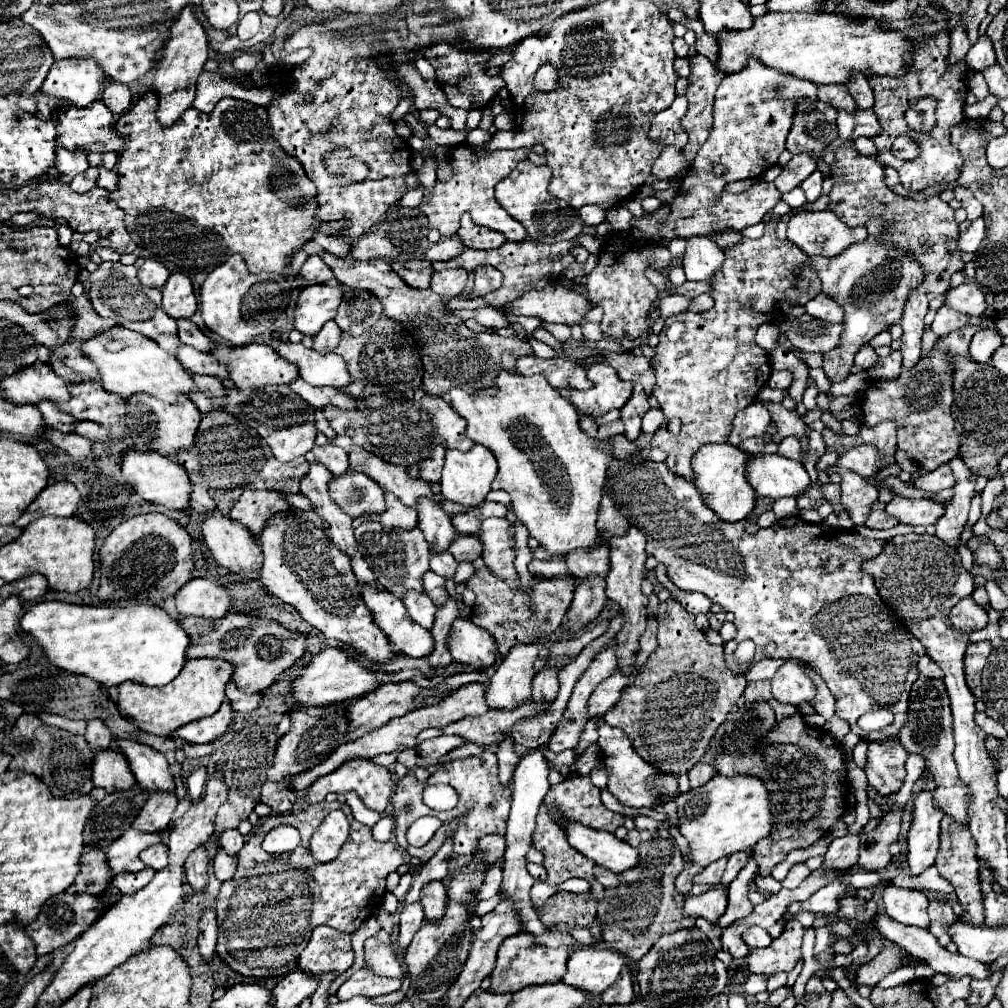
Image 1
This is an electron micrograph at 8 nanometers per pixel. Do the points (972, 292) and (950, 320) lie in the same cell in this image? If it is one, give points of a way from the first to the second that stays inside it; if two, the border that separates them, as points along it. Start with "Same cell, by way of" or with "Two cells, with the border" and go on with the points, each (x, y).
Two cells, with the border (944, 304), (949, 305), (950, 307), (952, 307), (953, 310), (956, 310), (961, 314), (981, 318)

